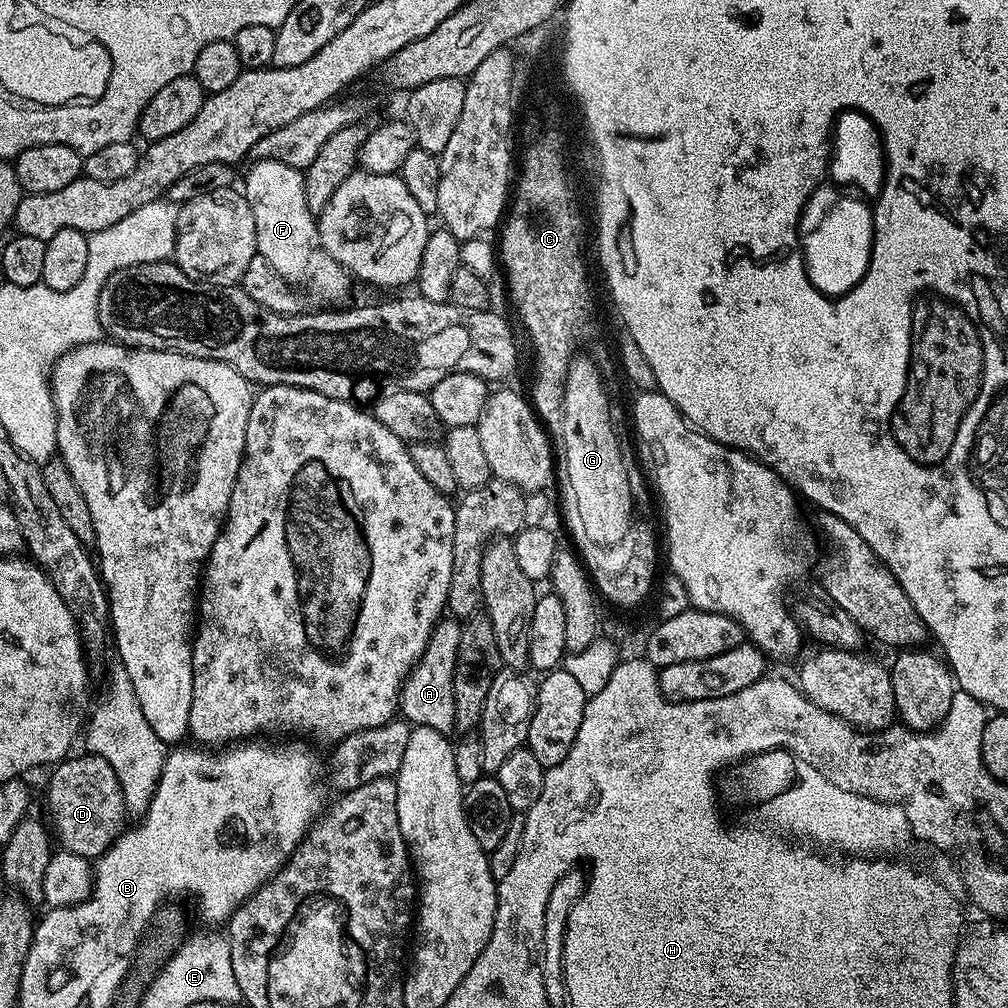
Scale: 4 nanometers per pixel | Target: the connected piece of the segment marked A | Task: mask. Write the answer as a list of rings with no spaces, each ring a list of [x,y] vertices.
[[[441,618],[436,623],[436,629],[430,634],[430,642],[422,654],[422,658],[414,667],[412,673],[404,680],[400,688],[400,702],[398,712],[409,725],[421,728],[430,726],[430,730],[448,734],[456,727],[454,722],[454,662],[458,662],[458,642],[460,641],[461,621],[456,618]]]

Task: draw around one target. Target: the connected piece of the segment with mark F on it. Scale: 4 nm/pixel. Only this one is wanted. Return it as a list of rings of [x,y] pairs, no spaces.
[[[257,160],[251,166],[253,168],[245,176],[243,173],[242,191],[254,214],[254,226],[257,227],[257,253],[264,256],[266,262],[270,262],[270,266],[274,266],[274,270],[278,270],[278,274],[282,274],[282,278],[286,278],[286,282],[293,288],[303,290],[309,297],[312,295],[320,303],[317,305],[343,305],[345,303],[343,300],[352,292],[354,280],[343,266],[334,262],[330,254],[326,254],[326,250],[320,244],[320,225],[310,206],[306,206],[303,171],[294,166],[286,166],[286,162],[277,160]]]

